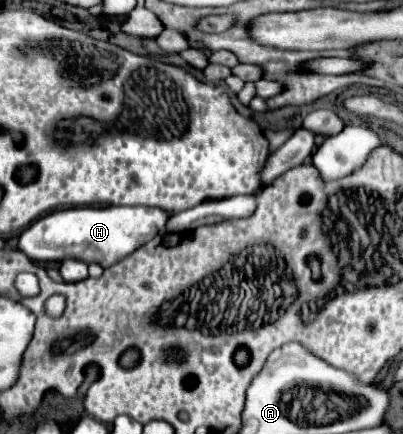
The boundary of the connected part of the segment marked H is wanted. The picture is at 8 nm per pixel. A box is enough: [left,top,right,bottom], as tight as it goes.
[18,206,172,268]

